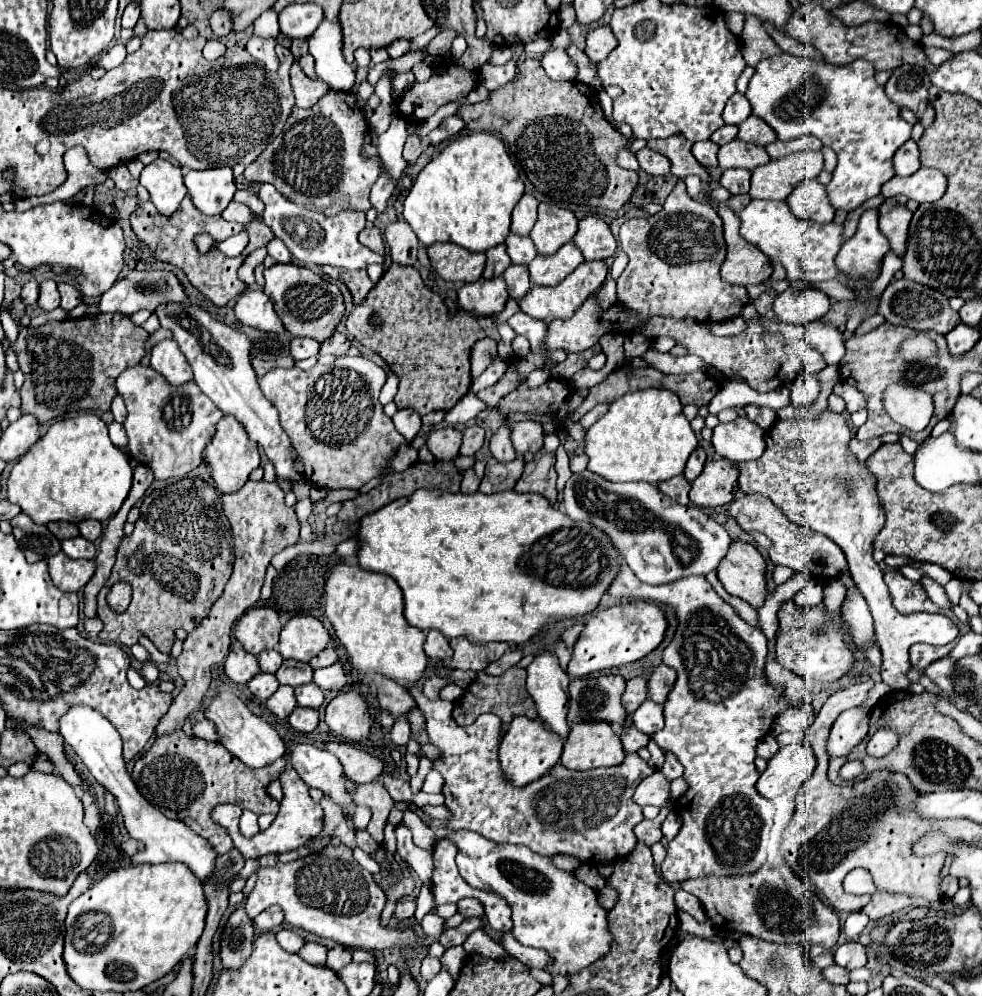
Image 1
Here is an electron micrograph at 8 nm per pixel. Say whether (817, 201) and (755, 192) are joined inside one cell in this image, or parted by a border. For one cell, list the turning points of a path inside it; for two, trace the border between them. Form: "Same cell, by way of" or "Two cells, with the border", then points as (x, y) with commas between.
Two cells, with the border (786, 200), (788, 198), (788, 195), (790, 195), (790, 193), (798, 185), (800, 185), (800, 183), (803, 183), (804, 181), (813, 178), (817, 178)

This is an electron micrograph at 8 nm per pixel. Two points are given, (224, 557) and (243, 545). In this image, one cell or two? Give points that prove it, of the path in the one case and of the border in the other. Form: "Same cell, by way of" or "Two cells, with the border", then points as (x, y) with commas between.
Two cells, with the border (193, 631), (209, 615), (216, 601), (222, 596), (233, 573), (235, 563), (234, 536), (228, 517), (223, 512), (221, 502), (223, 494)

